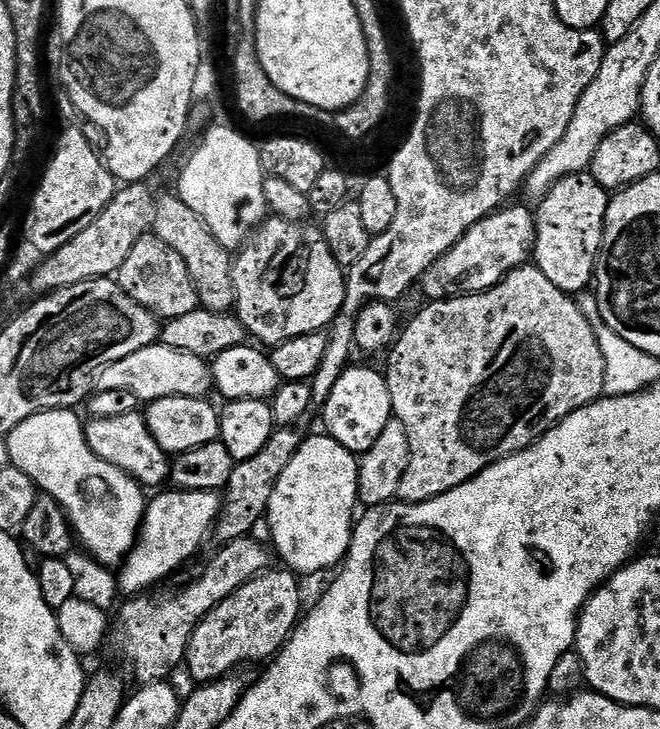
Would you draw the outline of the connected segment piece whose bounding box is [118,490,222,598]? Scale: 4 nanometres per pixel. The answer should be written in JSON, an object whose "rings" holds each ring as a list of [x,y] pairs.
{"rings":[[[161,491],[156,494],[161,496],[156,496],[153,500],[151,497],[136,545],[119,569],[118,588],[125,597],[132,598],[137,594],[147,593],[159,580],[178,571],[199,550],[204,535],[207,532],[209,535],[216,517],[220,515],[222,500],[215,492],[171,491]]]}

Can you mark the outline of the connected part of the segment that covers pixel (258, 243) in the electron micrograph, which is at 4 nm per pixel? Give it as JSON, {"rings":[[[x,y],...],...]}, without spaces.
{"rings":[[[275,218],[265,219],[258,229],[260,237],[253,244],[251,241],[235,257],[232,265],[234,290],[236,291],[234,315],[240,319],[249,337],[253,341],[261,340],[261,342],[256,341],[261,345],[275,346],[290,338],[324,332],[332,321],[344,311],[345,269],[340,267],[334,254],[330,254],[330,246],[326,242],[323,231],[319,227],[311,228],[312,226],[308,222],[294,224]]]}

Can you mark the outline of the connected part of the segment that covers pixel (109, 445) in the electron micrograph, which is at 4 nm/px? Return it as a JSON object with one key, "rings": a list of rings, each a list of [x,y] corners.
{"rings":[[[139,411],[127,412],[118,418],[89,419],[84,424],[84,437],[90,450],[94,450],[94,454],[98,454],[102,462],[118,466],[118,470],[122,470],[145,489],[151,490],[156,487],[159,489],[161,487],[159,484],[169,479],[169,453],[164,452],[162,446],[158,446],[158,442],[154,442],[154,434],[150,434],[148,423]]]}

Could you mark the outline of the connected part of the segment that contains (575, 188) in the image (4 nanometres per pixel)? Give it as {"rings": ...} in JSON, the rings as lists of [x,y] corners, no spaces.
{"rings":[[[585,170],[573,176],[564,176],[539,201],[540,209],[537,207],[534,212],[536,218],[534,264],[542,270],[542,274],[546,274],[546,278],[550,278],[550,282],[554,282],[558,290],[579,294],[593,283],[604,242],[604,223],[609,199],[609,192],[593,178],[591,171]]]}

